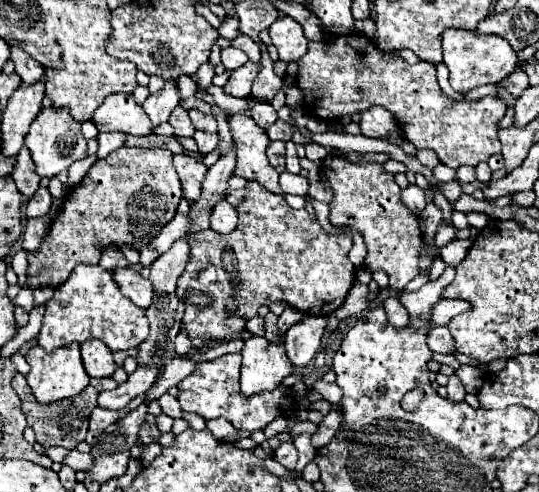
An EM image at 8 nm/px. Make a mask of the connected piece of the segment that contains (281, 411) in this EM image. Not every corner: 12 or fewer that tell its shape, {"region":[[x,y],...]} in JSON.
{"region":[[241,353],[197,363],[177,385],[181,409],[263,429],[297,415],[289,387],[243,397]]}

